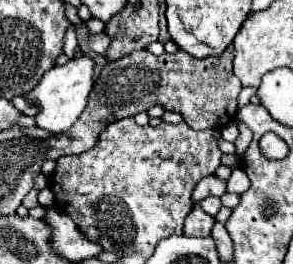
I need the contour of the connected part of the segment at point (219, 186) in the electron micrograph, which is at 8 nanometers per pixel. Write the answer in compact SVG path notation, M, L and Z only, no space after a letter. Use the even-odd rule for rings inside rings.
M206 176L206 180L202 180L194 190L194 204L198 204L206 196L222 196L226 192L226 184L228 182L218 176Z

